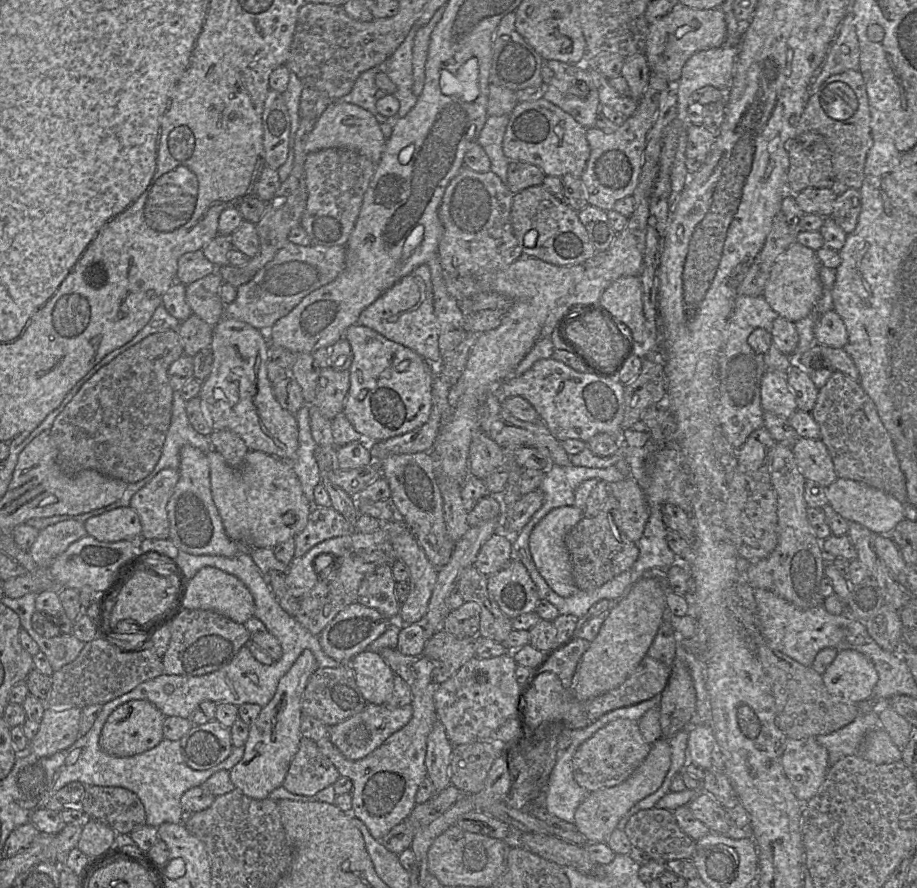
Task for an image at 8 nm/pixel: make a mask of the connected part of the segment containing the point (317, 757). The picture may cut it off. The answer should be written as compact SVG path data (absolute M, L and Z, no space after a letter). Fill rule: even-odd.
M302 737L282 786L293 794L315 796L319 791L334 785L340 776L317 743L311 738Z

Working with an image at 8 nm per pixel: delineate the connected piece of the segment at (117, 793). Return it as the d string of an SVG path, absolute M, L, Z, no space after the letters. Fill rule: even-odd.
M86 786L79 807L87 818L107 823L117 834L130 834L146 824L143 803L123 787Z

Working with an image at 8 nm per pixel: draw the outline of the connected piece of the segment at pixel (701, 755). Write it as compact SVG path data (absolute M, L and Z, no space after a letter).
M690 725L683 730L688 732L688 761L704 770L712 770L711 754L717 745L710 725Z

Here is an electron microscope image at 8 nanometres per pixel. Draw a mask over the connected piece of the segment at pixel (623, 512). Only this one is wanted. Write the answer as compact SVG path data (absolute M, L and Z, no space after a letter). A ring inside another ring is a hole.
M632 477L609 484L609 493L617 502L615 522L626 537L636 543L650 517L650 510L642 488Z

